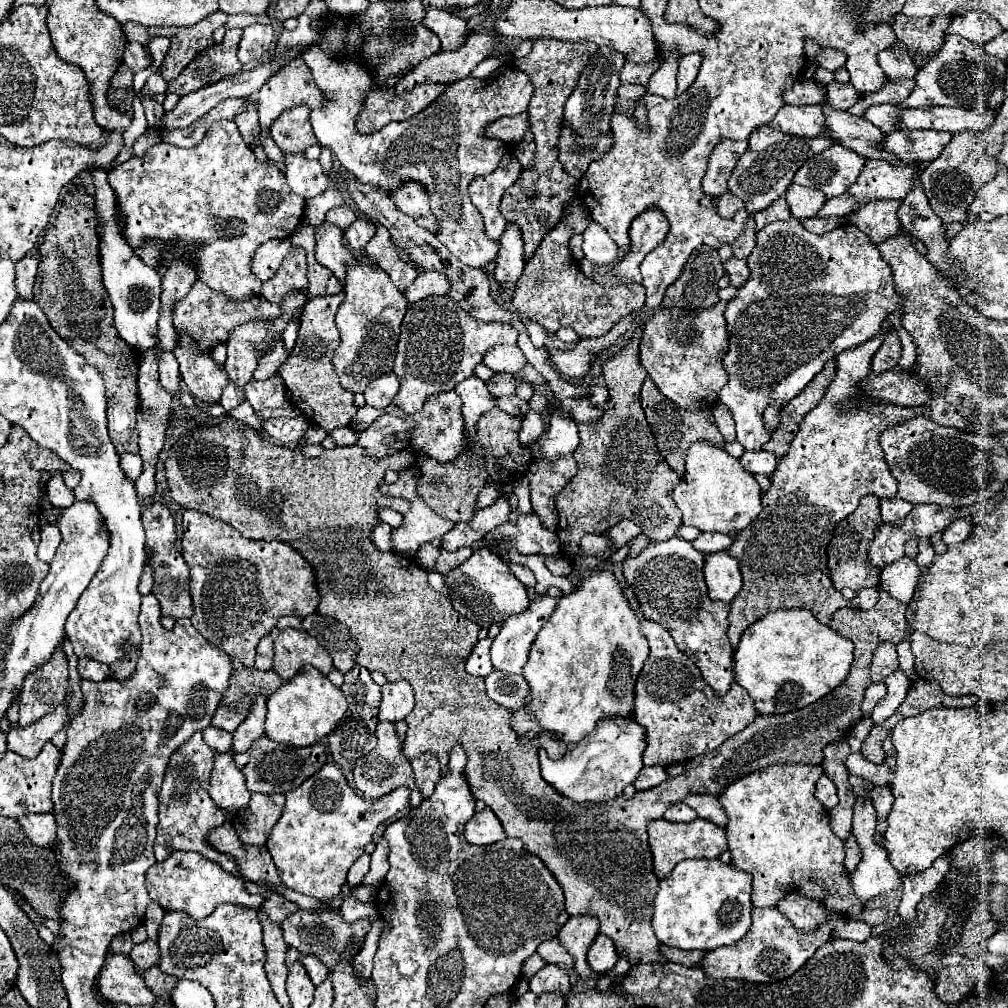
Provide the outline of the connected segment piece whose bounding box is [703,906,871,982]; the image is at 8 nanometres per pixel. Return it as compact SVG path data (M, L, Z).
M777 906L753 910L753 924L751 930L741 938L741 942L735 942L731 946L721 946L721 950L711 950L705 954L703 970L713 978L737 978L737 980L751 980L751 982L777 982L791 974L795 974L813 954L815 950L833 940L833 938L849 938L849 940L867 940L871 936L871 926L865 922L853 922L847 914L825 908L827 916L825 922L813 930L803 932L797 930L781 912Z

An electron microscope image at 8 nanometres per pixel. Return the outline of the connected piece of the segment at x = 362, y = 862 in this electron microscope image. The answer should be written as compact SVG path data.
M363 854L361 858L357 858L357 862L349 868L349 874L347 874L347 882L351 886L359 886L363 876L369 872L369 862L371 862L371 856L369 854Z

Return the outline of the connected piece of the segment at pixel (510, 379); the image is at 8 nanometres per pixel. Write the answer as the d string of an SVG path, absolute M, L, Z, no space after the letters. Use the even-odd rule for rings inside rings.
M495 374L491 380L485 382L485 386L493 398L503 398L503 396L515 396L519 382L521 380L515 374Z

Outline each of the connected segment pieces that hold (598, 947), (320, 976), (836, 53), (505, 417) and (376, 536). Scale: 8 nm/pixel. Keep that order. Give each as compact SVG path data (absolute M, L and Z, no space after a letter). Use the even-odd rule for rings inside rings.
M597 934L595 942L591 944L589 952L587 952L587 962L591 966L591 970L595 972L607 972L615 966L615 962L619 960L619 954L613 946L613 940L605 934Z
M305 954L305 956L301 956L301 964L305 966L305 970L307 970L309 978L315 982L315 986L319 986L319 984L325 980L325 976L327 976L327 966L325 966L317 956Z
M805 42L805 56L815 57L819 67L835 72L846 64L845 54L834 48L821 48L815 42Z
M495 406L489 412L481 414L477 422L477 434L473 438L465 430L465 448L455 460L439 462L427 454L417 454L415 464L423 470L419 478L419 490L425 502L451 522L469 522L469 518L473 518L473 514L477 512L477 498L485 486L517 482L533 464L535 454L531 446L525 446L519 440L521 424L521 418L507 414ZM501 470L505 470L507 474L501 474ZM437 478L441 478L441 482ZM427 480L431 480L429 490L423 486L423 482Z
M379 522L375 526L375 530L373 530L373 540L375 540L375 544L377 544L379 550L385 550L385 552L393 550L391 536L393 536L393 528L389 524L385 524L385 522Z

